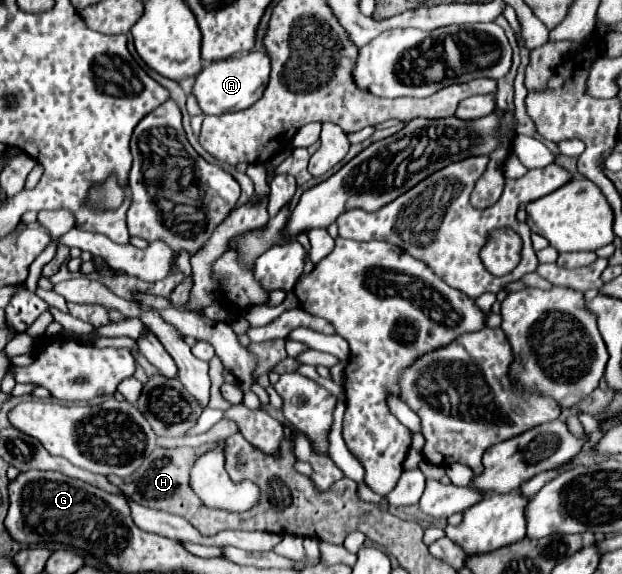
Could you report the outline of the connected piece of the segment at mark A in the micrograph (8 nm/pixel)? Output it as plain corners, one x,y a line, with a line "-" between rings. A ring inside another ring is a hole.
249,51
229,59
213,61
201,69
197,75
193,95
199,101
199,107
205,115
223,115
235,113
251,107
261,97
271,73
271,59
265,51

